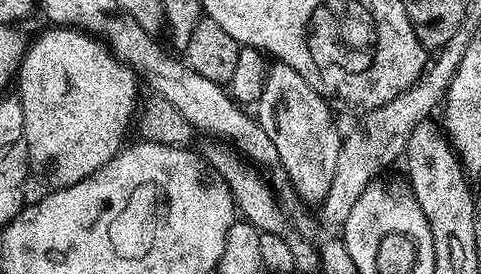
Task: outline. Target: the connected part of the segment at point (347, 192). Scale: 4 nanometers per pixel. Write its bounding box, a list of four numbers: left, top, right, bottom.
[320,37,463,232]

